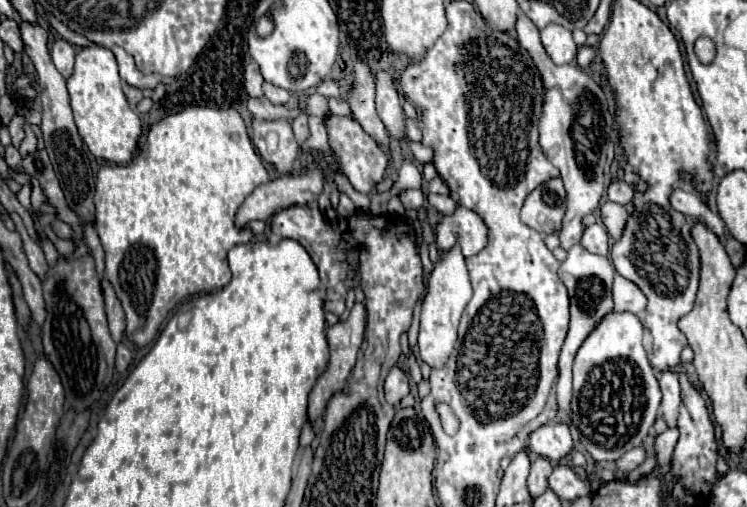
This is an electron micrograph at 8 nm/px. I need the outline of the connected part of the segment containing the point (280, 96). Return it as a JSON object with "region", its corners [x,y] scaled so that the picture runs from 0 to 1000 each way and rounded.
{"region":[[[360,162],[352,166],[352,181],[355,181],[355,193],[360,193],[360,201],[365,201],[365,205],[384,205],[387,193],[390,193],[390,185],[384,178],[371,174],[371,170],[360,166]]]}

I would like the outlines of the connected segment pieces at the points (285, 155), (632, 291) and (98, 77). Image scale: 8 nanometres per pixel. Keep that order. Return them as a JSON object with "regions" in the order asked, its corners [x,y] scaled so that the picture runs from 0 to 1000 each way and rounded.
{"regions":[[[[339,237],[336,241],[336,256],[333,256],[336,280],[344,292],[347,308],[365,323],[373,339],[384,343],[390,339],[400,292],[390,256],[390,245],[384,237]]],[[[829,540],[823,544],[821,556],[821,596],[823,596],[821,615],[845,615],[857,633],[862,631],[866,604],[863,580],[847,556],[842,556]]],[[[138,91],[108,95],[100,114],[100,138],[90,158],[90,178],[95,189],[95,213],[106,268],[116,284],[119,300],[143,320],[170,323],[178,312],[183,276],[189,268],[189,237],[175,217],[162,178],[162,154],[151,103]]]]}

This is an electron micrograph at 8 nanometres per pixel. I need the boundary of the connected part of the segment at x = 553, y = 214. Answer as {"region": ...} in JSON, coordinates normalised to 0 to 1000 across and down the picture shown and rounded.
{"region":[[[738,351],[719,367],[697,410],[697,438],[722,462],[751,454],[756,426],[756,371],[751,351]]]}

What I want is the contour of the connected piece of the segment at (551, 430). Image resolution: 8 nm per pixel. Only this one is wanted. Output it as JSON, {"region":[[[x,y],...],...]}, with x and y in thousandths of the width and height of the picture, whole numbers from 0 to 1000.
{"region":[[[735,832],[730,840],[722,840],[716,852],[711,852],[705,888],[730,899],[738,911],[748,911],[767,888],[767,864],[762,840],[751,832]]]}

